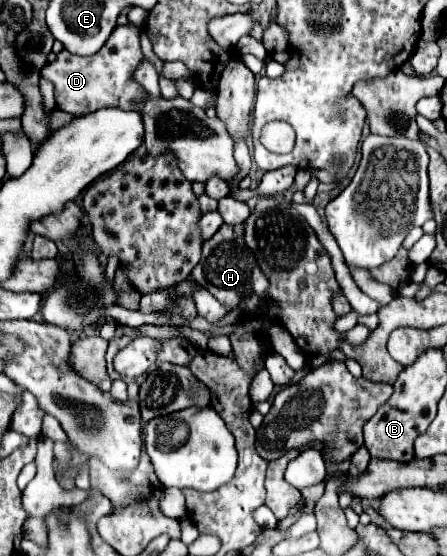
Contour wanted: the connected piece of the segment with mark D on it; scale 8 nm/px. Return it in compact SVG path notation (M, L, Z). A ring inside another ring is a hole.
M128 23L115 27L100 52L84 58L62 50L54 62L46 62L40 76L54 84L56 106L72 116L92 114L100 108L120 108L138 110L142 114L146 92L134 82L134 72L144 59L140 45L141 28Z

